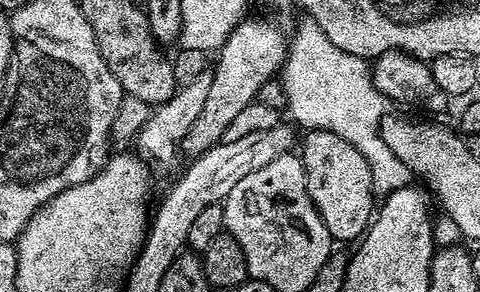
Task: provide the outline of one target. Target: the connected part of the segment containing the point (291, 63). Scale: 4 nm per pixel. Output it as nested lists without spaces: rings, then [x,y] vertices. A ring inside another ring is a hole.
[[[302,18],[294,36],[292,32],[292,39],[286,49],[286,61],[282,63],[280,79],[286,91],[286,108],[291,116],[289,119],[299,120],[304,126],[303,129],[332,130],[334,134],[340,134],[346,142],[352,142],[352,146],[356,146],[356,150],[364,154],[372,170],[372,186],[379,197],[385,198],[411,183],[412,174],[408,166],[404,166],[404,162],[400,162],[400,158],[392,154],[389,146],[384,146],[380,125],[382,117],[387,115],[388,101],[380,90],[376,90],[371,65],[363,57],[340,50],[340,46],[334,46],[328,40],[328,34],[324,34],[324,30],[320,30],[320,26],[316,26],[314,20]]]

